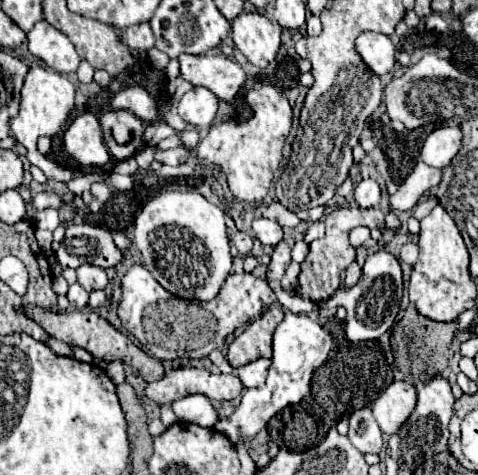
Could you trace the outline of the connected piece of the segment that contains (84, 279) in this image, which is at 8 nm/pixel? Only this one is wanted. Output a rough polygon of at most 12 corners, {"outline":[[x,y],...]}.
{"outline":[[92,264],[78,268],[78,284],[86,290],[104,290],[108,276]]}

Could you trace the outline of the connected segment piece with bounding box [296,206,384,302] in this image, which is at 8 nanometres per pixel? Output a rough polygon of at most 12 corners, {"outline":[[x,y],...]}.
{"outline":[[336,208],[310,244],[296,294],[322,302],[356,260],[354,226],[380,226],[380,210]]}

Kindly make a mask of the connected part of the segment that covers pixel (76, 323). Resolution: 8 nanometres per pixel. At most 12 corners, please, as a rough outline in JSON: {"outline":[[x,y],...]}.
{"outline":[[24,308],[52,338],[122,360],[146,382],[164,366],[94,312]]}

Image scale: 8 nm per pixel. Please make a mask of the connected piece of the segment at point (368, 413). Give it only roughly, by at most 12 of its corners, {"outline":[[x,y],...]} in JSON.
{"outline":[[368,406],[350,414],[350,442],[360,452],[382,450],[382,430]]}

